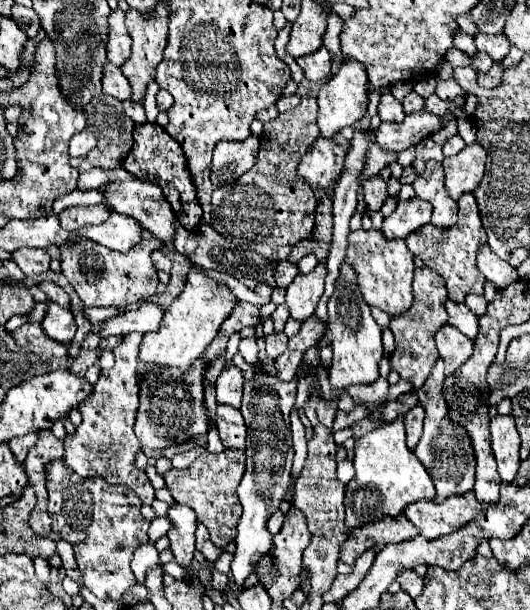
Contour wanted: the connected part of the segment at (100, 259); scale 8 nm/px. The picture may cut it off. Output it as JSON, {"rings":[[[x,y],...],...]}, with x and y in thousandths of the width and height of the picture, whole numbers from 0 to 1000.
{"rings":[[[298,390],[270,392],[260,407],[249,407],[238,416],[204,410],[174,393],[132,393],[113,403],[117,449],[140,469],[151,492],[162,505],[170,502],[238,502],[253,495],[268,495],[294,482],[298,446],[283,426],[283,413],[306,403]]]}

